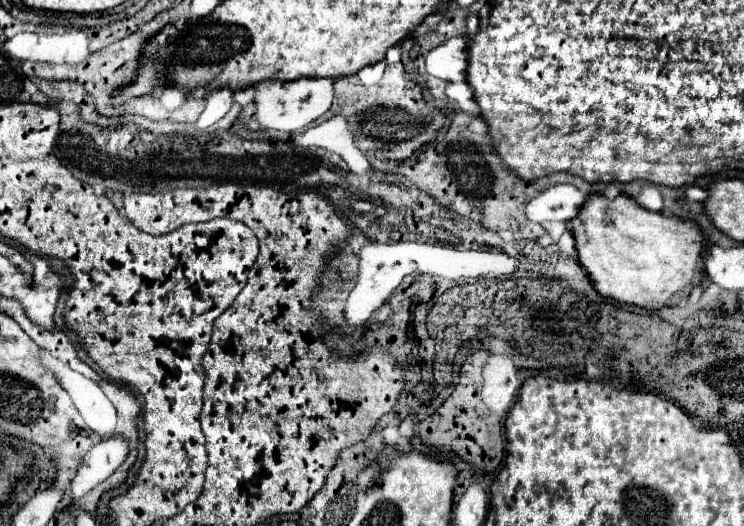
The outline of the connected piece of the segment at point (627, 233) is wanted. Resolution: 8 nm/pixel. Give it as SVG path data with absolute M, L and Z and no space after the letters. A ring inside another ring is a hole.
M590 195L580 215L572 219L572 235L576 239L580 265L588 271L594 289L600 295L610 297L614 301L630 303L644 309L672 307L678 305L682 299L690 297L692 289L702 283L704 277L702 255L704 247L708 247L710 241L700 231L698 223L672 215L664 217L662 213L648 211L626 195L618 195L616 199L608 199L606 195ZM606 217L612 219L612 225L604 223Z

